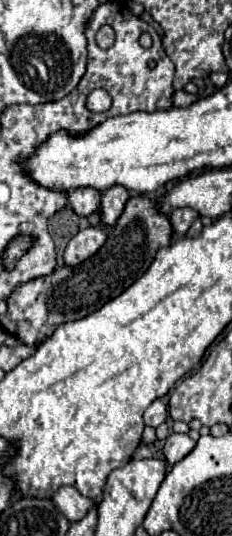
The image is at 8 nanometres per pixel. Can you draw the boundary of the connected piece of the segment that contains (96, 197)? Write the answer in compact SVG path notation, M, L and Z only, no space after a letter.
M78 188L68 192L68 204L74 208L78 216L90 216L92 212L96 212L100 208L100 200L102 192L94 188Z

